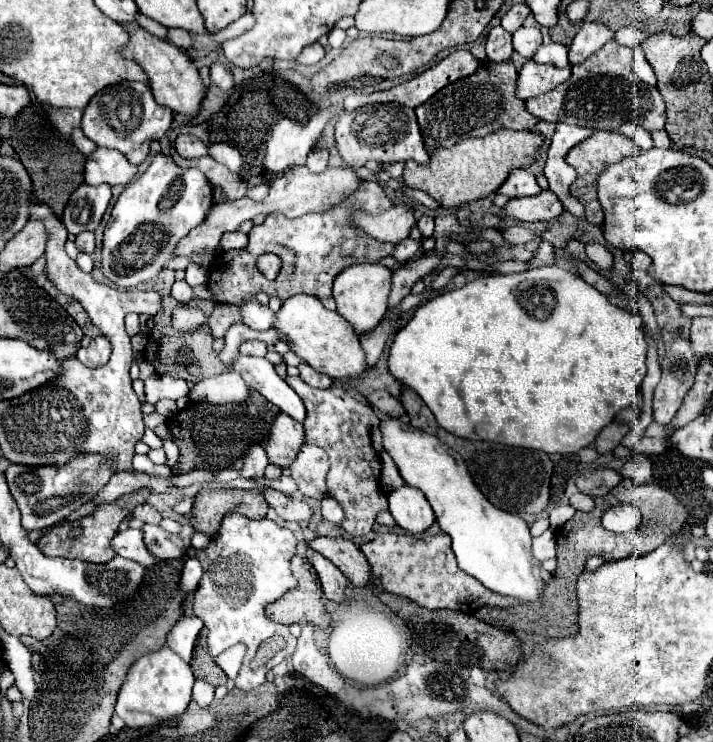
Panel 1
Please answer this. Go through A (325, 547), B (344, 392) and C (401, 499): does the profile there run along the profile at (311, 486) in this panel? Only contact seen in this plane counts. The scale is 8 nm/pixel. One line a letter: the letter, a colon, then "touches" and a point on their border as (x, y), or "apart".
A: apart
B: touches (328, 460)
C: apart

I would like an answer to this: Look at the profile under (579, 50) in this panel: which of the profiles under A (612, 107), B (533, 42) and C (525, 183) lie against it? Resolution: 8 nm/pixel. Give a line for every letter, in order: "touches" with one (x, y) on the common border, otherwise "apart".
A: touches (592, 53)
B: apart
C: apart

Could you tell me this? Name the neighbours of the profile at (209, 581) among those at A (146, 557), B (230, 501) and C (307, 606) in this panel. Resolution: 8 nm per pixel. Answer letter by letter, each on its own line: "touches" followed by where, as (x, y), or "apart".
A: apart
B: touches (239, 513)
C: touches (282, 595)

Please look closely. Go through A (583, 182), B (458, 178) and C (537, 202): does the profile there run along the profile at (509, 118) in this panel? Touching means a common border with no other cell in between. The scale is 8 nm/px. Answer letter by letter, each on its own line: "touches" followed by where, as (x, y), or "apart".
A: apart
B: touches (485, 135)
C: apart

